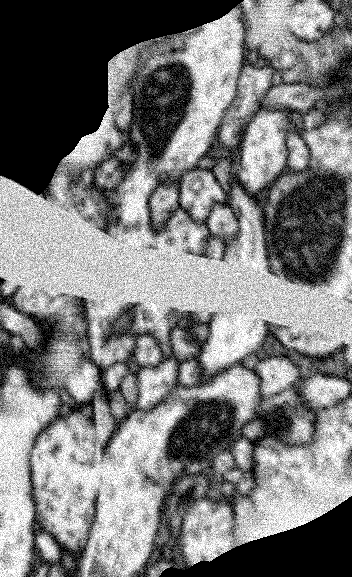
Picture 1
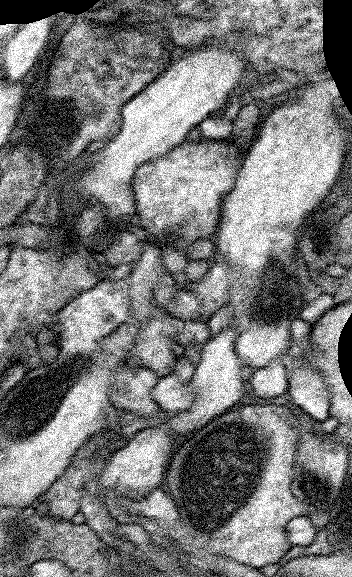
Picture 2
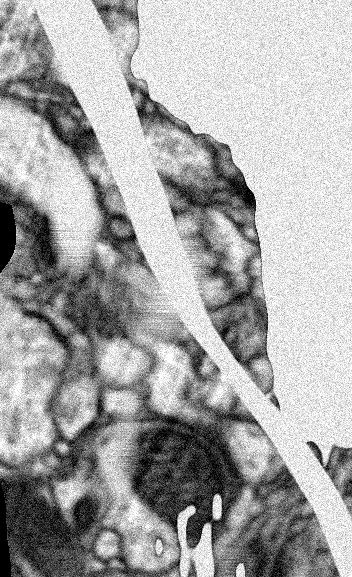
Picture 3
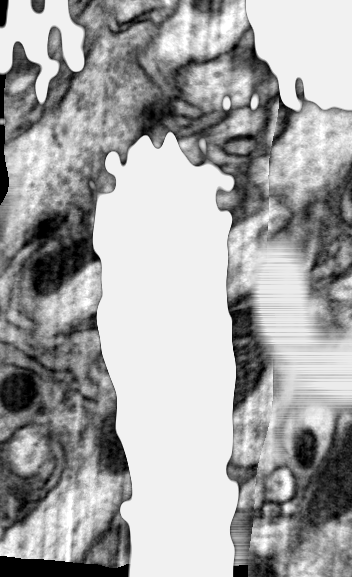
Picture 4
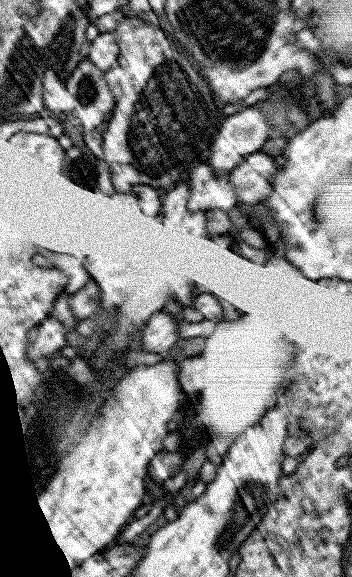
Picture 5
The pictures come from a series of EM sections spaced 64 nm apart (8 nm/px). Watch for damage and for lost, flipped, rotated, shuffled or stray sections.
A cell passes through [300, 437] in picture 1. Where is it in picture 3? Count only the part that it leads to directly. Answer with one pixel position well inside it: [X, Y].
[80, 348]

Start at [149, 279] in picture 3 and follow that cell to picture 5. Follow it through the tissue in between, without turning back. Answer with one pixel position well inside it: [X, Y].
[162, 331]

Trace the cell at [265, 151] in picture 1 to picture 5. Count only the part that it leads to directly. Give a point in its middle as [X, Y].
[241, 136]

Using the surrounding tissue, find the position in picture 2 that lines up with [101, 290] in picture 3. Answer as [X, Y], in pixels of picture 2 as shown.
[268, 283]

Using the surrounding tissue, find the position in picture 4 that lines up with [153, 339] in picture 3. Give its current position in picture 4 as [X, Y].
[257, 220]

